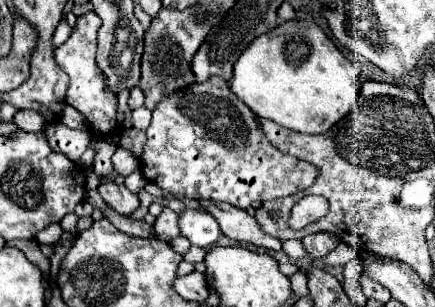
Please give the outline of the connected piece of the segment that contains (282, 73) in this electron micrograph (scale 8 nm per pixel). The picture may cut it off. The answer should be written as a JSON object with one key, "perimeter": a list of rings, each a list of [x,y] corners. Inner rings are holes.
{"perimeter":[[[286,21],[256,37],[234,63],[232,93],[258,117],[300,133],[324,133],[346,117],[362,83],[361,63],[350,61],[314,21]]]}

